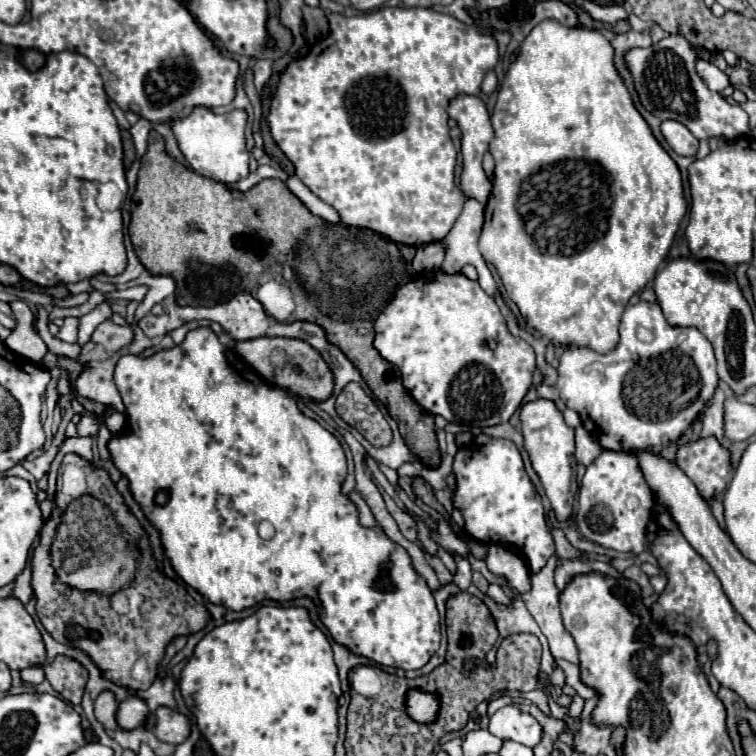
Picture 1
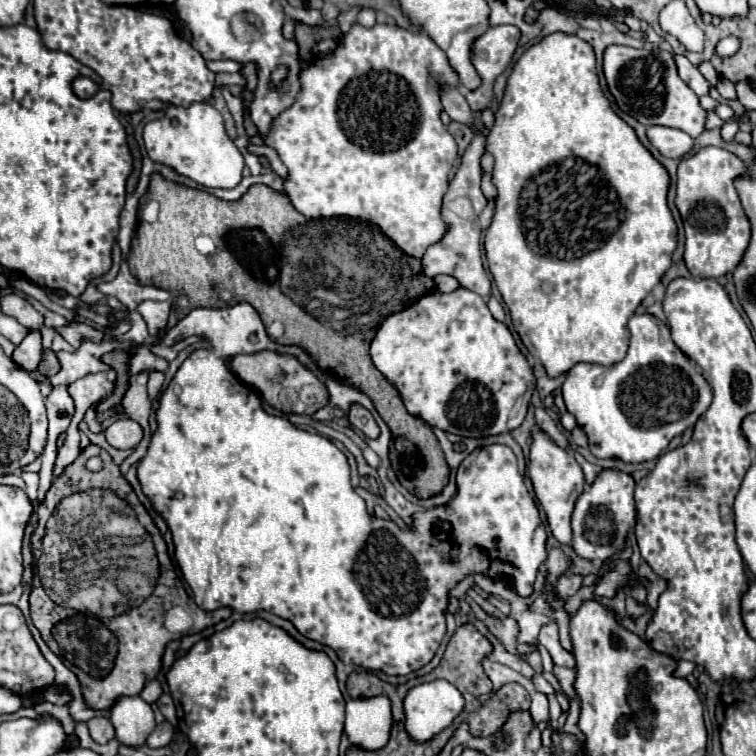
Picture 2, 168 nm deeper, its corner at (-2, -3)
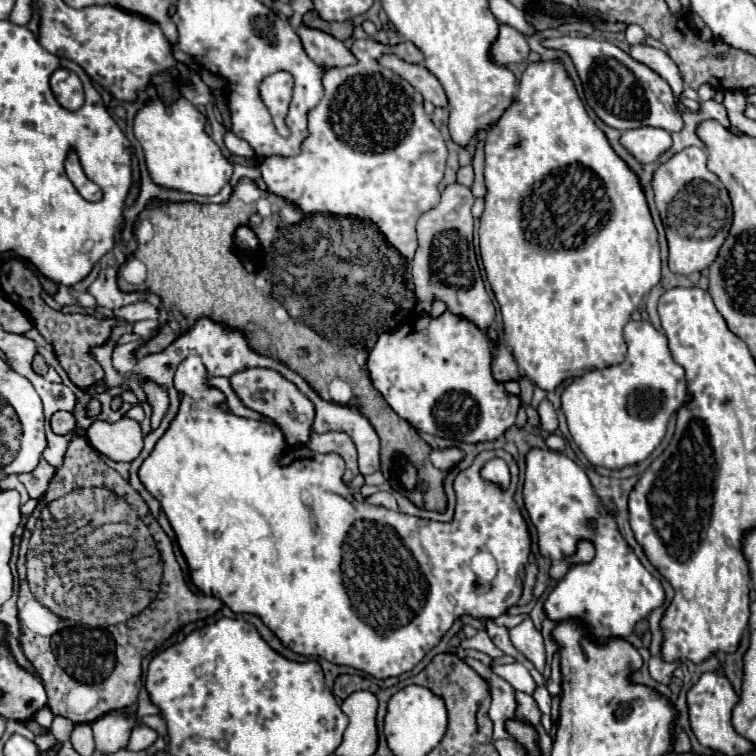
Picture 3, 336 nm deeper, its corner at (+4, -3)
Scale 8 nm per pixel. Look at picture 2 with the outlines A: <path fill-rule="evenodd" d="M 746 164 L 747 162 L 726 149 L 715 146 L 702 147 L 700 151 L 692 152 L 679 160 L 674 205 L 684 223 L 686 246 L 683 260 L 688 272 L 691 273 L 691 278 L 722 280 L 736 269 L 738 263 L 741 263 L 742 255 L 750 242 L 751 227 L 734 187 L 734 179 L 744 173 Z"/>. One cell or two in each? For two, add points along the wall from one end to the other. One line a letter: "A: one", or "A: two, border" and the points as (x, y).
A: one

